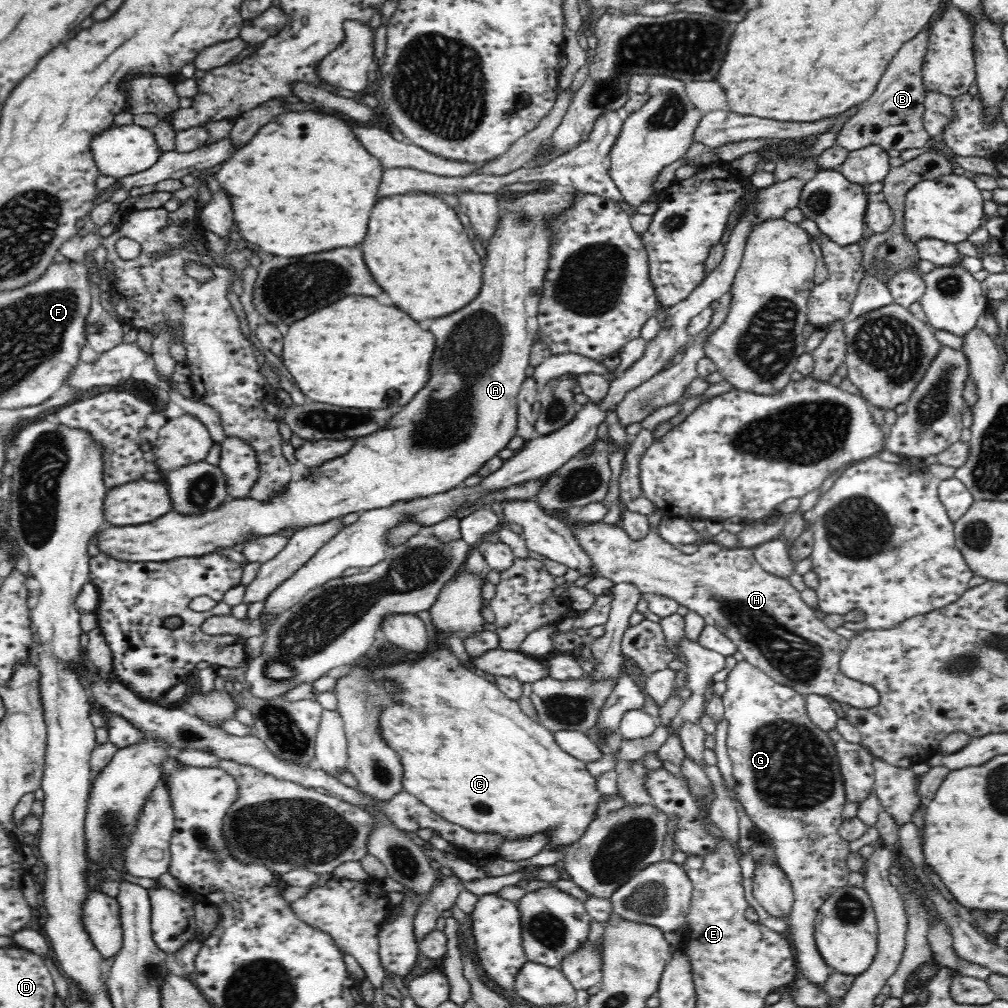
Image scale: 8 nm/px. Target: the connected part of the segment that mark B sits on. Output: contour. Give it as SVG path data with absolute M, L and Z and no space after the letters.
M924 27L912 40L904 43L904 48L882 75L881 81L868 100L860 104L858 111L846 121L835 145L850 151L860 150L870 145L878 145L888 150L908 150L926 147L931 136L923 125L925 111L925 90L921 73L927 50L930 31Z

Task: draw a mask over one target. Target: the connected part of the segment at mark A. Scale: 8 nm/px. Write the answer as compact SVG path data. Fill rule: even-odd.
M552 188L536 192L536 194L526 194L518 200L514 200L514 212L510 216L502 216L502 222L498 222L497 230L494 230L492 242L488 244L488 260L486 260L486 268L484 268L483 283L477 297L465 307L462 307L458 312L444 316L444 318L436 318L430 324L430 332L436 336L436 350L434 350L434 378L430 378L430 382L424 386L424 390L420 390L412 402L408 402L402 412L398 412L396 416L392 416L392 420L388 422L383 428L380 428L374 434L365 434L363 437L357 438L357 441L345 455L334 460L326 461L323 466L320 466L316 472L310 475L310 478L298 480L298 482L290 482L287 484L282 494L278 494L272 502L258 501L258 499L232 499L228 498L225 503L222 503L218 508L200 514L198 516L183 515L172 510L164 516L156 518L152 522L146 522L144 525L136 526L114 526L106 525L104 530L97 534L95 541L98 545L99 553L106 553L118 561L138 561L138 562L166 562L182 557L202 557L202 554L210 554L216 552L218 548L226 546L234 546L236 542L242 544L247 542L247 537L252 533L255 535L277 535L286 530L286 526L300 526L300 524L318 525L322 522L332 521L333 518L346 516L352 512L365 512L366 510L386 508L386 506L394 505L398 501L410 501L410 498L426 497L430 494L446 493L446 490L452 490L468 477L472 477L477 473L482 466L485 465L490 458L496 457L502 448L512 438L517 436L517 398L520 394L521 386L526 380L526 368L528 368L528 360L530 360L530 352L532 346L538 341L538 310L542 296L542 286L545 284L546 268L548 268L548 258L550 258L550 235L548 235L548 227L546 227L546 218L554 218L560 210L568 208L572 204L570 194L556 194ZM522 216L527 216L529 221L524 223Z

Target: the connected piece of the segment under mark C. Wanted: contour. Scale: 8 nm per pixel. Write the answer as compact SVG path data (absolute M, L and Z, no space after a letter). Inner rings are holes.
M443 646L426 650L418 660L398 662L394 670L382 670L388 668L388 664L375 670L375 676L390 672L396 678L402 678L402 682L406 682L406 690L412 692L406 694L406 706L398 706L398 710L390 710L390 714L386 714L386 745L398 750L403 790L413 794L448 822L472 832L497 832L509 840L520 840L534 832L548 830L552 834L552 846L577 842L595 819L596 808L604 802L604 796L596 790L596 779L590 775L583 761L558 746L551 730L538 720L532 721L520 709L518 702L508 698L498 685L475 672L478 669L496 678L504 676L534 682L548 677L546 660L529 657L520 650L492 648L480 656L470 656L469 663L474 666L473 669L466 667L448 646Z

